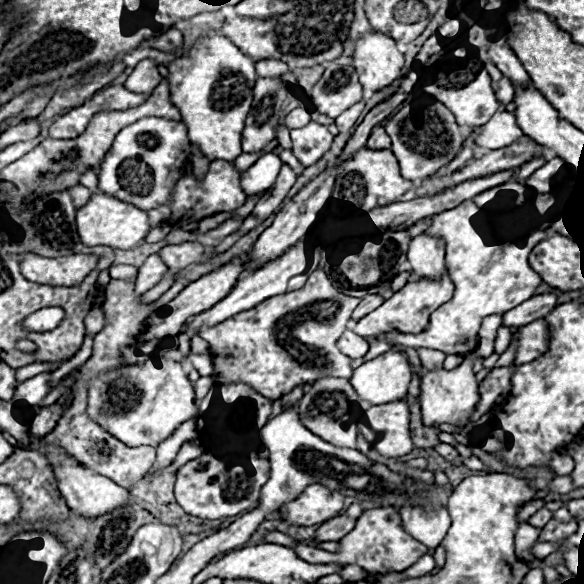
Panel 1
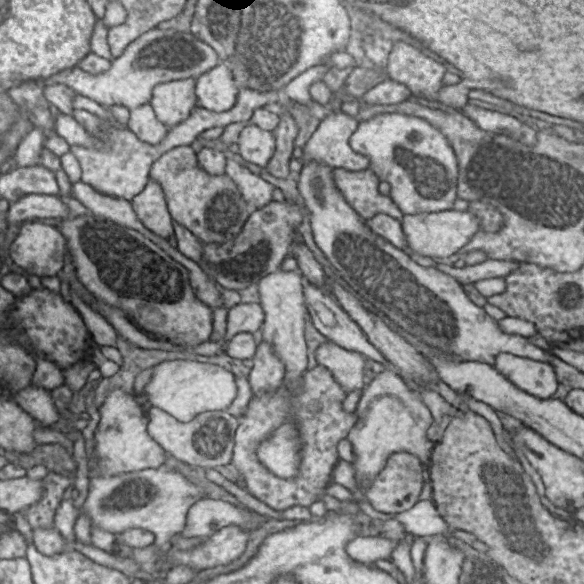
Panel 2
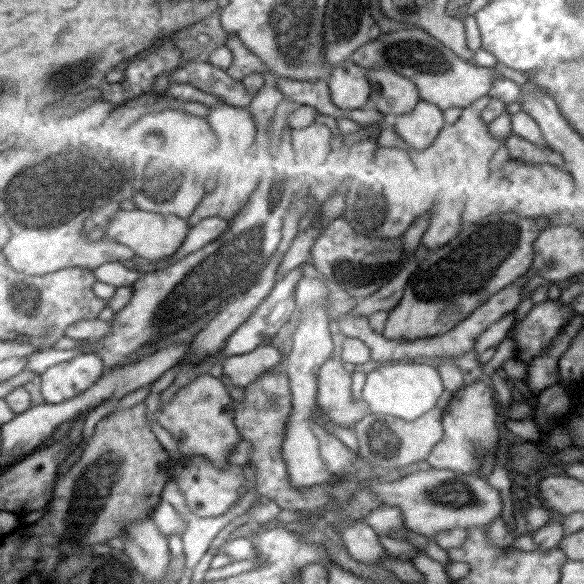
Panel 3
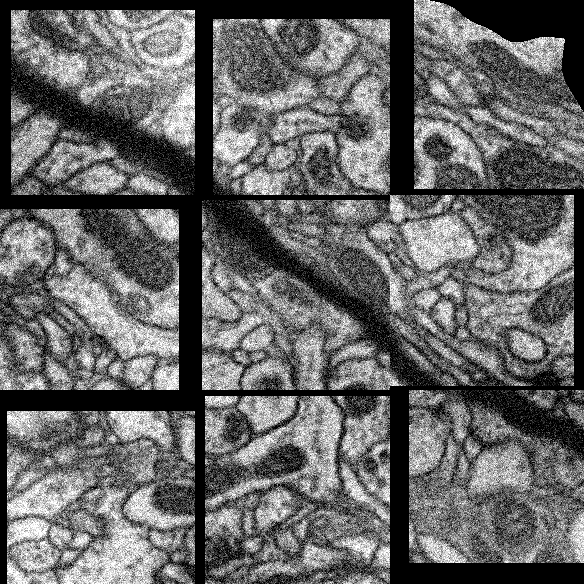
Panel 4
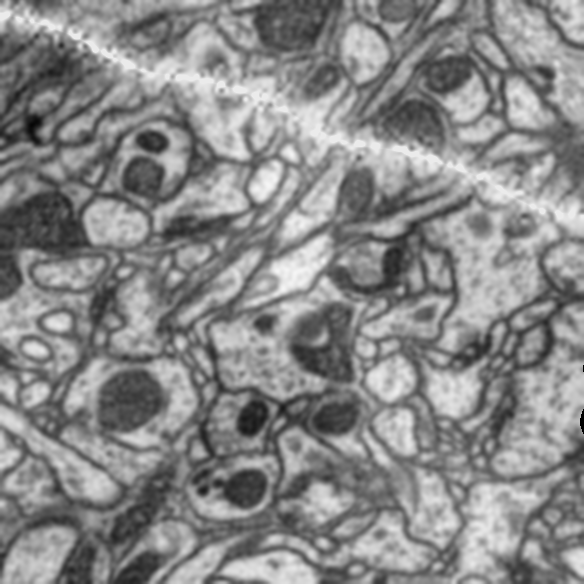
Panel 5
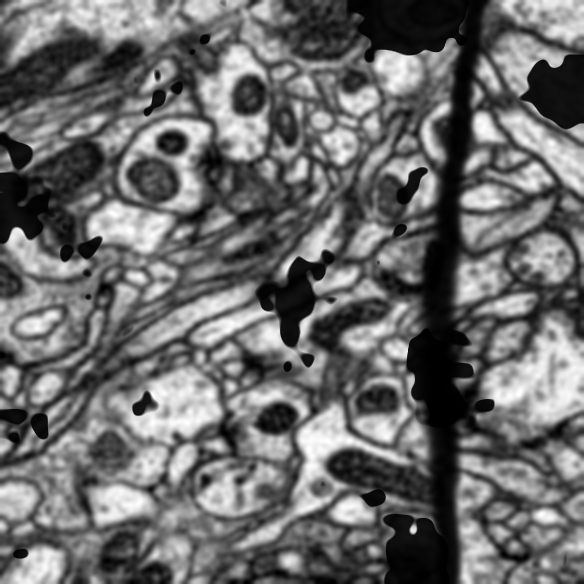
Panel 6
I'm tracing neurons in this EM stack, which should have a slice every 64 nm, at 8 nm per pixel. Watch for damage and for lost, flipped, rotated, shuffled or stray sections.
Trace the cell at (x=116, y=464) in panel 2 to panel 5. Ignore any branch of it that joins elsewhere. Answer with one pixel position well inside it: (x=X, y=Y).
(x=454, y=394)

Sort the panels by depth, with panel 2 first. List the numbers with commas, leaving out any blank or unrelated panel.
2, 3, 4, 6, 1, 5

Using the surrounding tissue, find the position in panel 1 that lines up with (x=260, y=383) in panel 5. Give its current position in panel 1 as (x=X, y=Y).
(x=251, y=380)

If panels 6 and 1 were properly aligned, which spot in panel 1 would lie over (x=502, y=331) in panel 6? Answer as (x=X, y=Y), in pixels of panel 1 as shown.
(x=534, y=333)

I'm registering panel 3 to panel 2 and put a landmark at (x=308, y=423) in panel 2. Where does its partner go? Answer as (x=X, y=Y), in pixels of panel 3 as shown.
(x=287, y=426)

